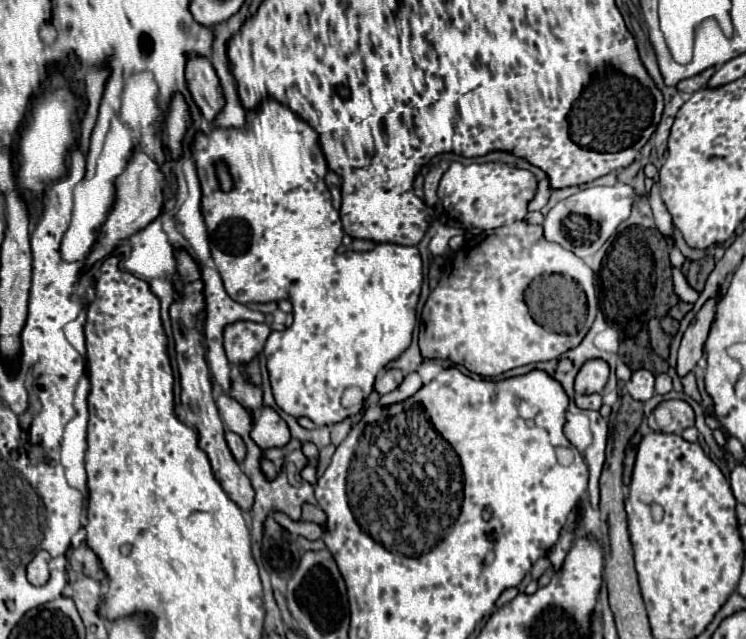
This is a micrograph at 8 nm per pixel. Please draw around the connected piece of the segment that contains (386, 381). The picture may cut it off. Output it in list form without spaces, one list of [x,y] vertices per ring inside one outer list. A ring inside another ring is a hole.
[[[389,368],[389,370],[383,370],[377,380],[375,380],[375,390],[379,394],[387,394],[391,390],[395,390],[399,384],[403,382],[403,372],[401,370],[395,370],[395,368]]]

